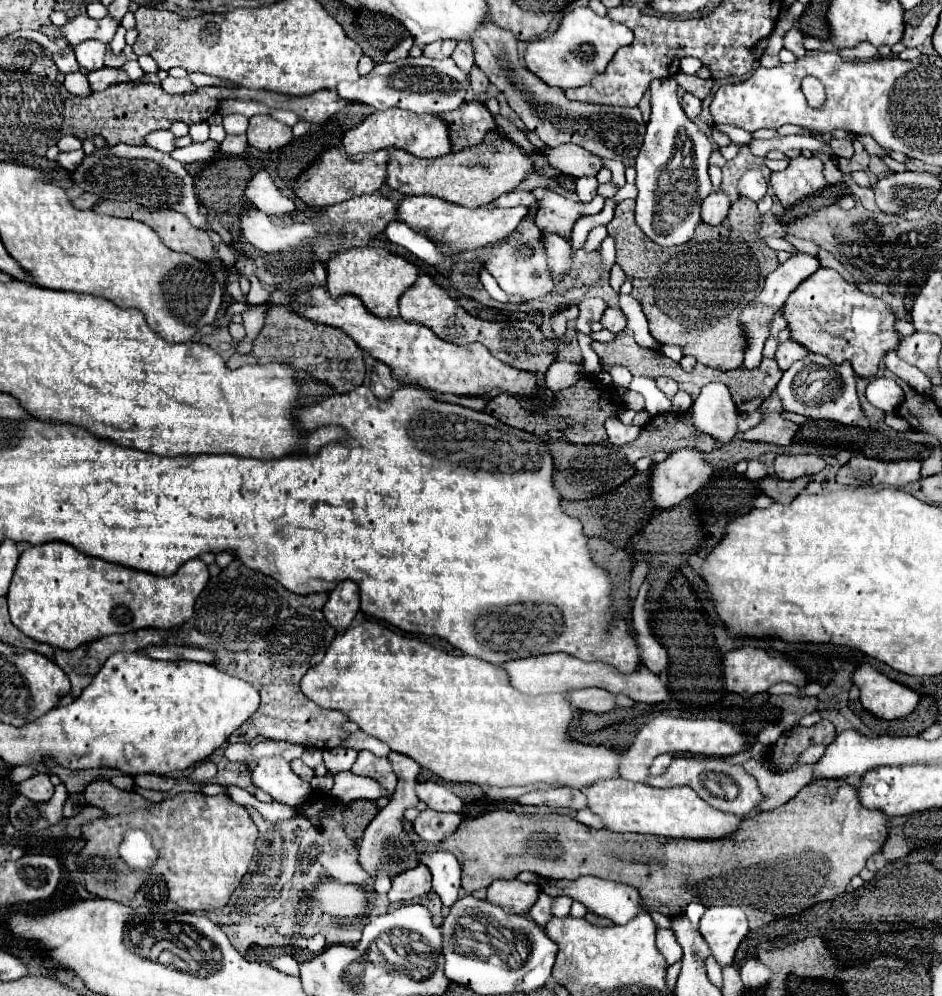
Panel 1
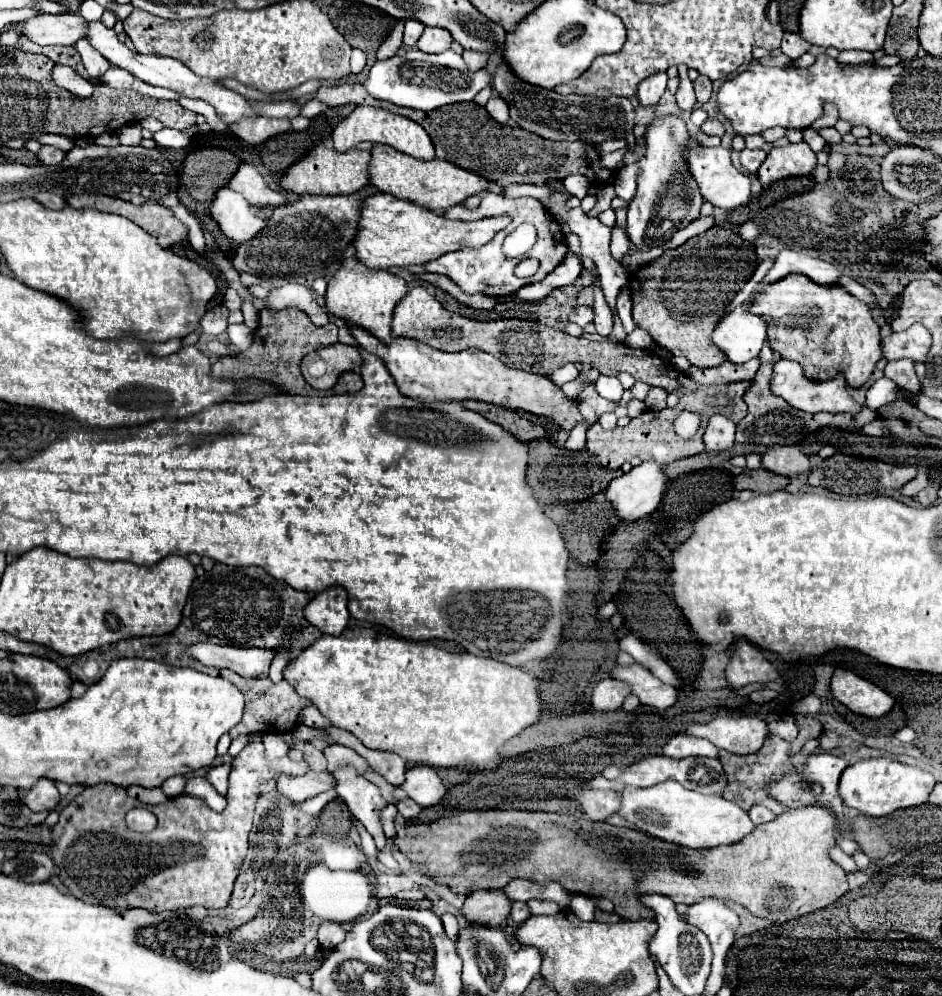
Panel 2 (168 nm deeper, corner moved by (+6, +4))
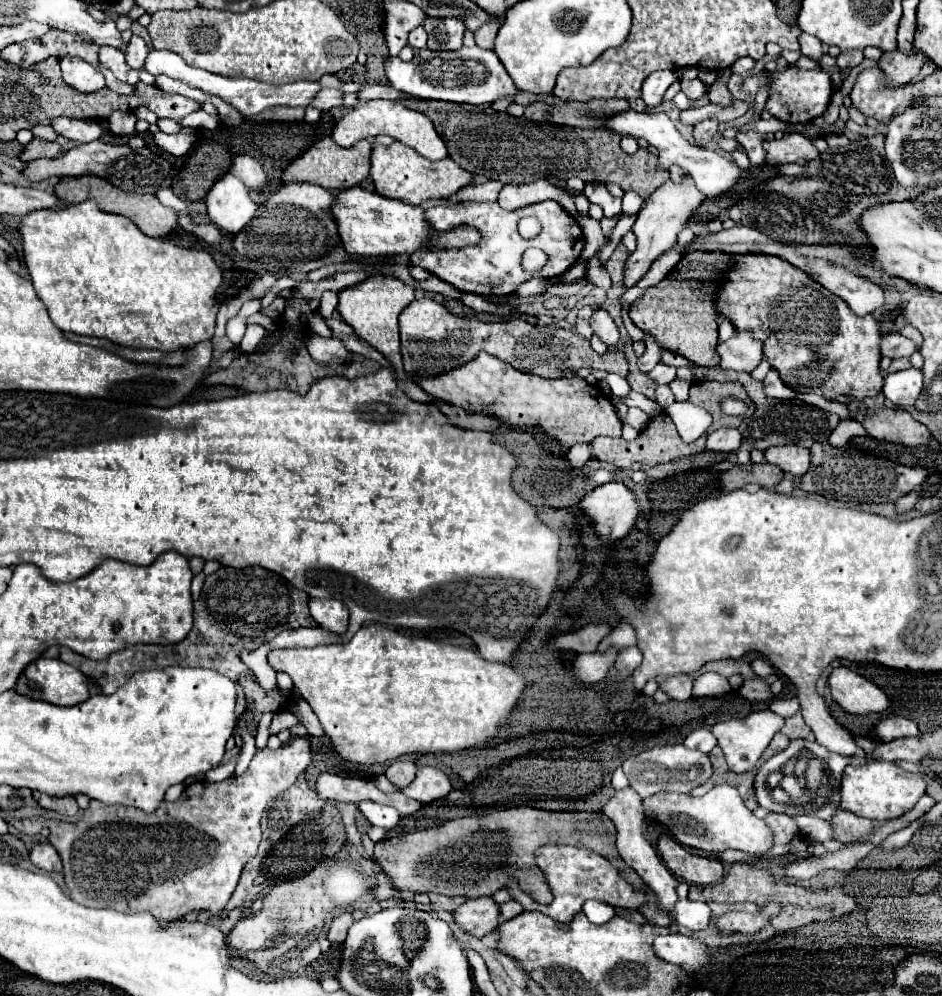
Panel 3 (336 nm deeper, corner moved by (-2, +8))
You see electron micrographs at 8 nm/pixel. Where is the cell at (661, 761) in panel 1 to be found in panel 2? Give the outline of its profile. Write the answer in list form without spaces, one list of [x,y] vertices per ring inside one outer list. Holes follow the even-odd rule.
[[[676,734],[668,740],[668,744],[662,748],[662,754],[668,758],[686,758],[686,756],[708,756],[718,758],[718,748],[700,738],[692,738],[688,734]]]

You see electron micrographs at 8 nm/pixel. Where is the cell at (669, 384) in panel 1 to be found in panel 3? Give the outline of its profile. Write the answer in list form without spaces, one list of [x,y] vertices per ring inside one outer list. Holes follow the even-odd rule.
[[[658,386],[658,388],[656,388],[656,402],[658,402],[662,408],[668,408],[668,406],[674,402],[674,394],[672,394],[670,386]]]

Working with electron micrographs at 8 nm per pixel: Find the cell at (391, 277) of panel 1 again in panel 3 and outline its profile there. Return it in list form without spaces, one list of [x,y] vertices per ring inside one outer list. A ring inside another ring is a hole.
[[[370,276],[366,282],[346,288],[338,294],[338,312],[346,324],[350,324],[360,338],[364,338],[370,346],[374,346],[398,372],[398,380],[404,380],[402,356],[400,356],[400,338],[398,338],[398,316],[400,312],[414,300],[414,288],[406,286],[404,282],[390,278],[390,276]]]

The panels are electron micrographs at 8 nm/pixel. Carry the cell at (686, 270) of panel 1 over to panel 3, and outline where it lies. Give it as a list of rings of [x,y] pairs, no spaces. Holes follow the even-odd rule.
[[[690,252],[684,254],[678,270],[670,272],[660,284],[650,286],[644,296],[632,302],[630,318],[632,322],[648,332],[662,348],[680,354],[694,362],[696,366],[718,366],[720,356],[716,354],[718,344],[718,324],[714,296],[724,282],[722,270],[726,270],[730,254],[724,252]]]

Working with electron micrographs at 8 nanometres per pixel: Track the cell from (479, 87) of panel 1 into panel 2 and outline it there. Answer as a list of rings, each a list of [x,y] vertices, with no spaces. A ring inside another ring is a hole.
[[[466,50],[462,56],[464,56],[464,62],[466,62],[466,66],[468,66],[470,72],[482,70],[486,66],[486,62],[488,62],[488,56],[486,54],[476,54],[472,50]]]

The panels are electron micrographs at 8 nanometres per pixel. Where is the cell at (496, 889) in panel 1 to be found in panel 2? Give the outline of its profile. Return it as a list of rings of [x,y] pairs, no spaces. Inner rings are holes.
[[[476,890],[466,898],[462,906],[468,922],[484,926],[500,926],[510,916],[510,910],[512,902],[504,890]]]

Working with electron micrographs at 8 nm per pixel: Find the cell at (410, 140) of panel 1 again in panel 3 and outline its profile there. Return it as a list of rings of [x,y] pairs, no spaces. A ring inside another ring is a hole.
[[[370,100],[370,102],[360,104],[354,110],[350,110],[332,130],[334,142],[344,148],[350,148],[352,144],[356,144],[362,138],[374,138],[380,134],[388,134],[388,136],[400,140],[402,144],[418,150],[418,154],[426,156],[428,160],[442,160],[448,156],[448,150],[446,150],[442,138],[438,136],[438,132],[434,130],[432,120],[426,114],[410,110],[392,100]]]

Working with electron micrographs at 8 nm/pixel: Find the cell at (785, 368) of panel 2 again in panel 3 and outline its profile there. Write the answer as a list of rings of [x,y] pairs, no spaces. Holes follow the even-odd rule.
[[[770,370],[764,380],[764,394],[768,398],[778,398],[778,400],[786,400],[786,398],[794,398],[794,390],[790,390],[788,386],[784,386],[784,382],[780,382],[780,376],[776,374],[776,370]]]

